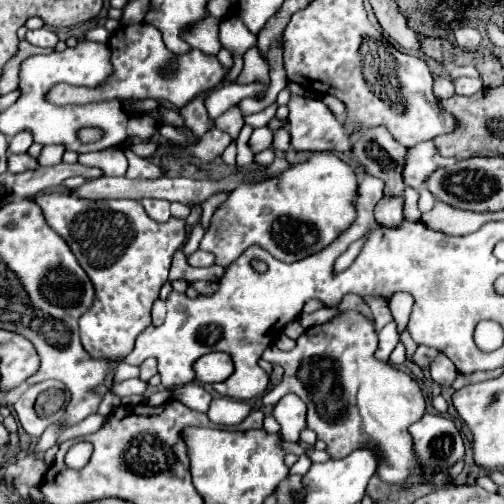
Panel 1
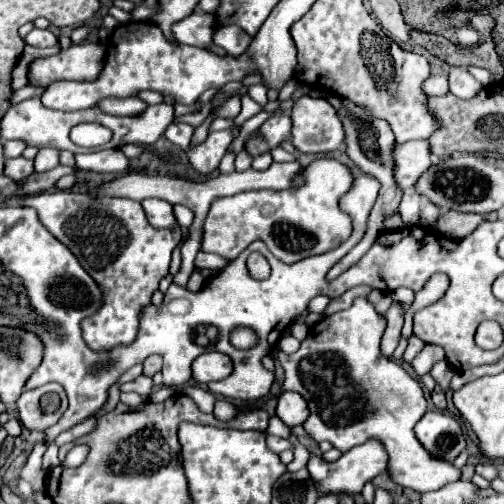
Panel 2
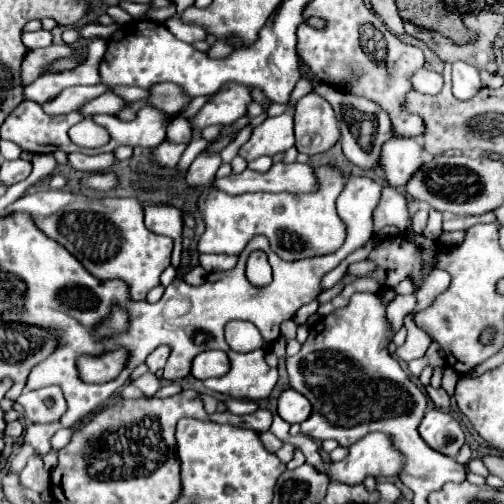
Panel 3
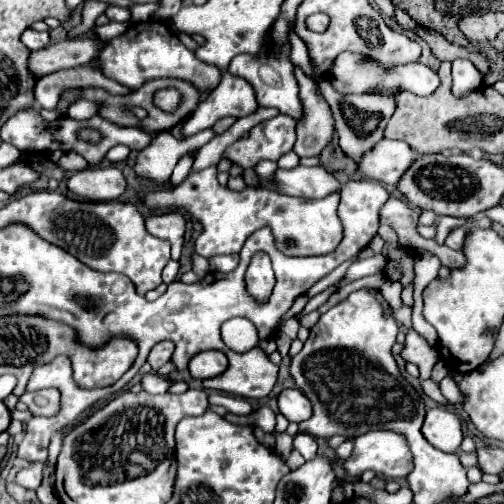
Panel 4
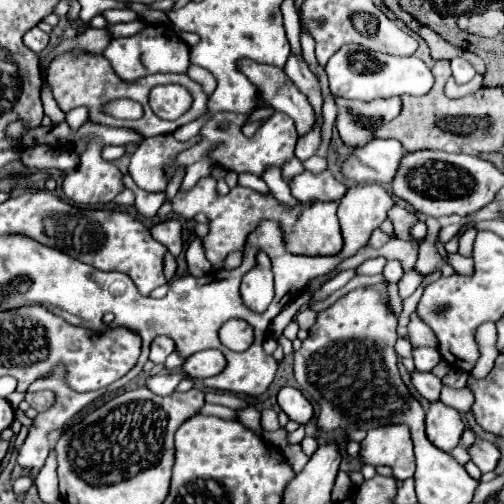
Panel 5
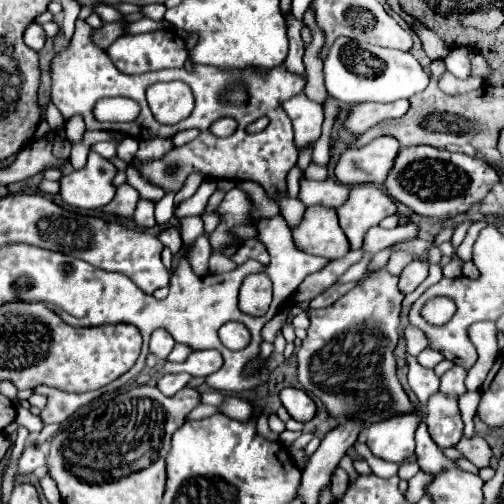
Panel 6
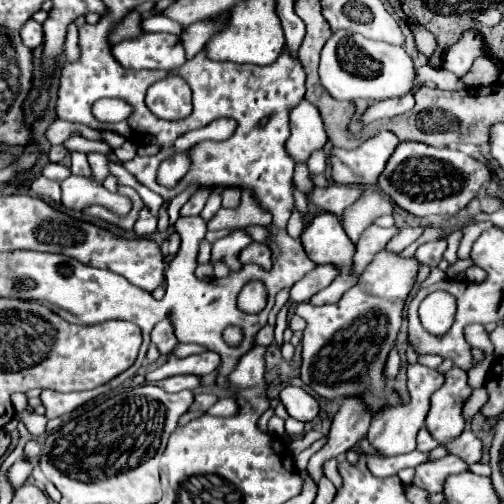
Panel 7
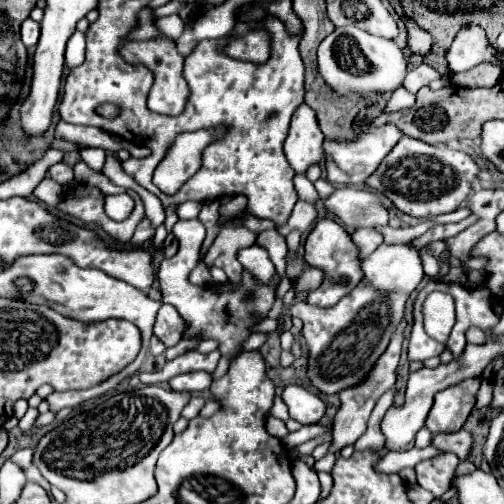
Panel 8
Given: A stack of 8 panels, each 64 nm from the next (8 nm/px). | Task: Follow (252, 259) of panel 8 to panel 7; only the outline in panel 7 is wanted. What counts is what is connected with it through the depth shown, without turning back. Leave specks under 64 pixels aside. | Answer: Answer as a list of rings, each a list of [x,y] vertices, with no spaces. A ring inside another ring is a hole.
[[[260,242],[248,244],[248,246],[240,252],[238,258],[240,258],[242,264],[254,262],[254,264],[260,264],[260,266],[264,266],[264,268],[270,268],[270,266],[272,266],[270,248],[268,248],[266,244],[260,244]]]

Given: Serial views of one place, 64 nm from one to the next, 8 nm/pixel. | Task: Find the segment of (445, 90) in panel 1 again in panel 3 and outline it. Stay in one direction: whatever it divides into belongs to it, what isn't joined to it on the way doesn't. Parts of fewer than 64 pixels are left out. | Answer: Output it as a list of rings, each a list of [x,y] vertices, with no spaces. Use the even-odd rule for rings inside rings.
[[[424,68],[424,72],[416,72],[416,76],[412,76],[412,84],[422,94],[438,94],[444,86],[444,80],[442,80],[442,74],[436,74]]]

